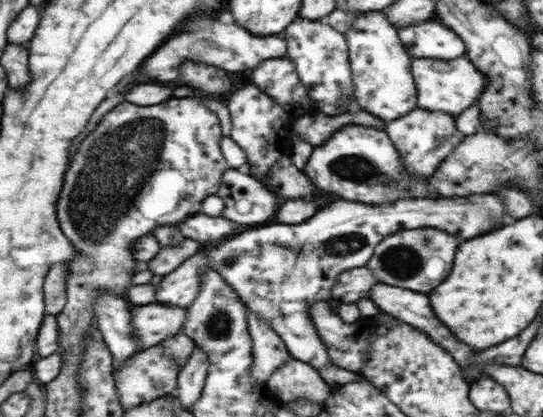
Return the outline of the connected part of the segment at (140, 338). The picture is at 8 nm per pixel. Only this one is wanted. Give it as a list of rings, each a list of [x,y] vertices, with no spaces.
[[[149,303],[144,306],[132,306],[135,317],[135,336],[141,347],[158,345],[161,341],[183,333],[183,323],[187,319],[185,308],[169,304]]]

